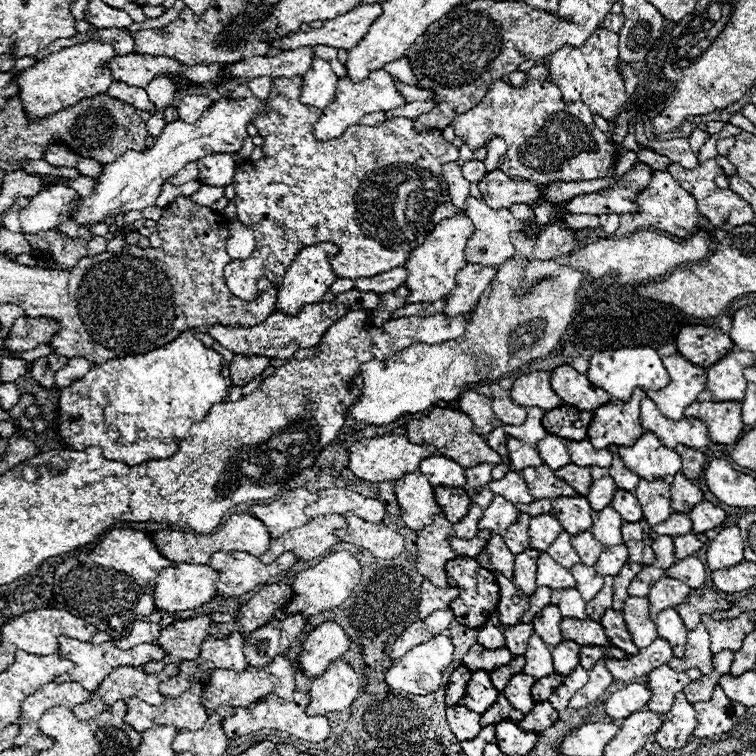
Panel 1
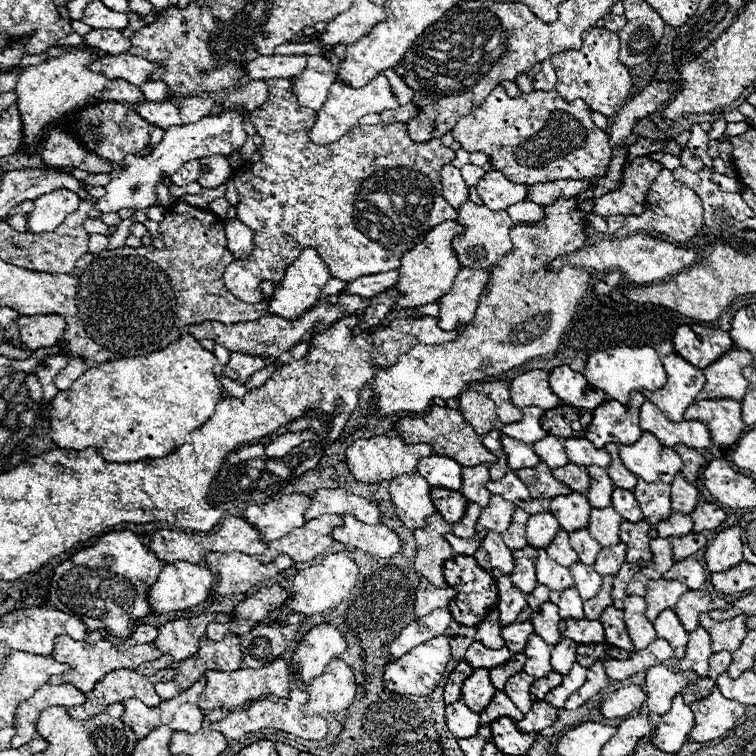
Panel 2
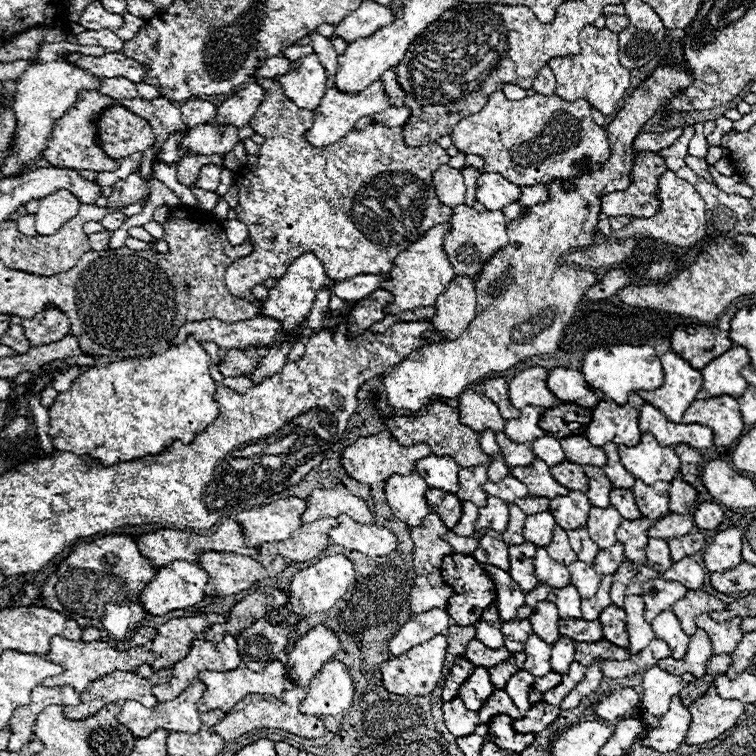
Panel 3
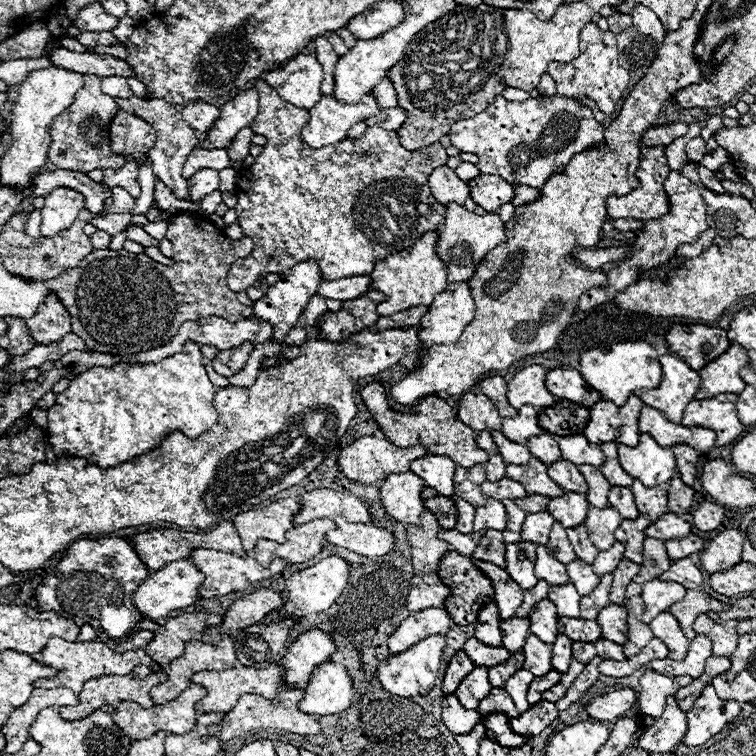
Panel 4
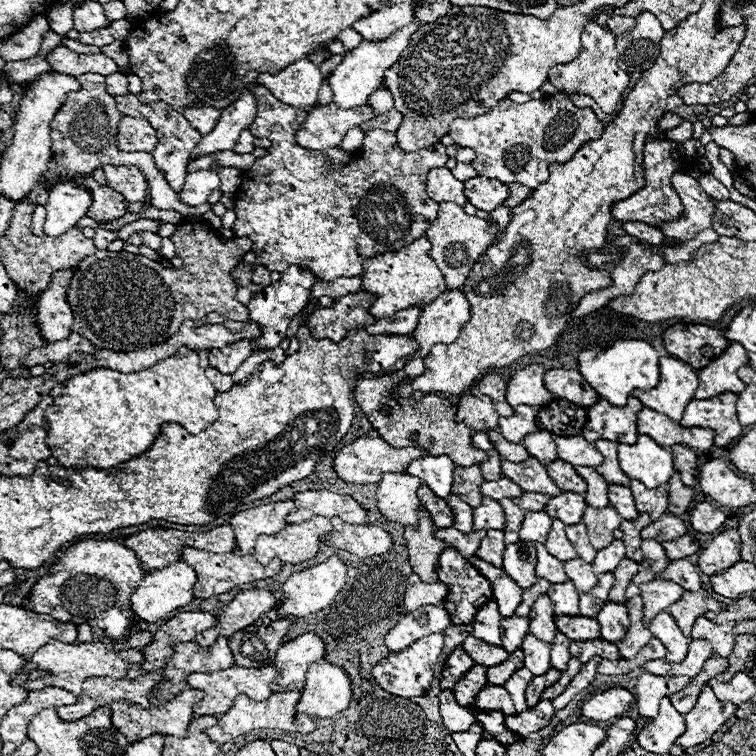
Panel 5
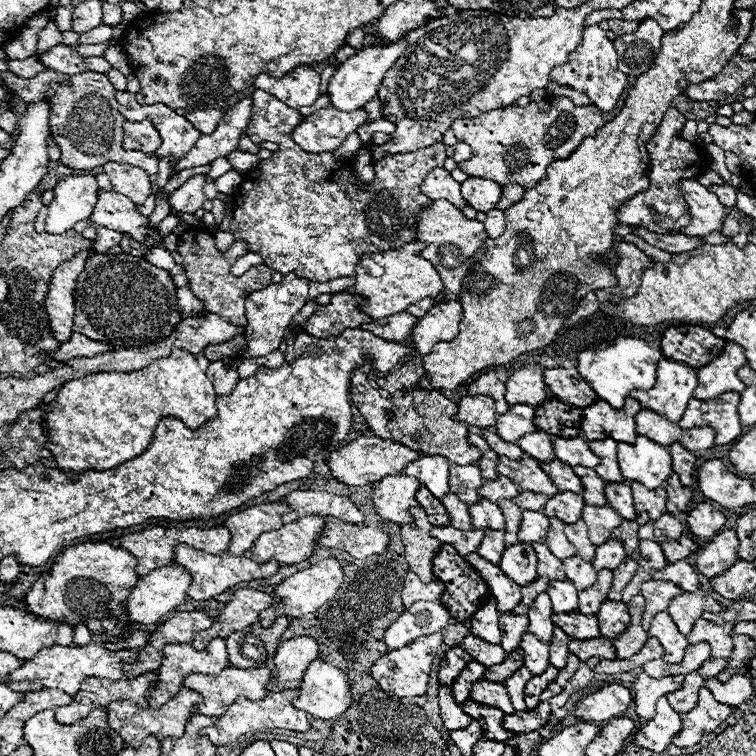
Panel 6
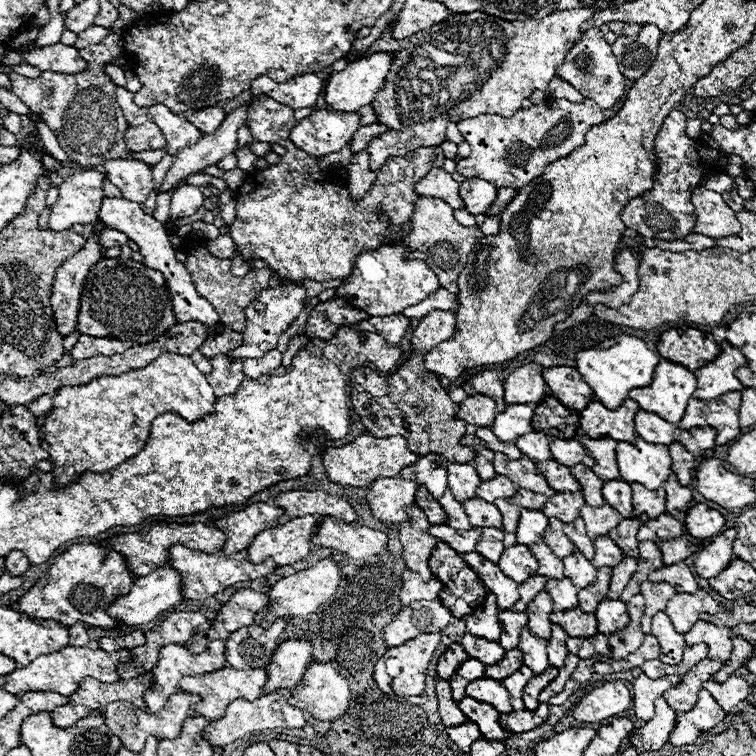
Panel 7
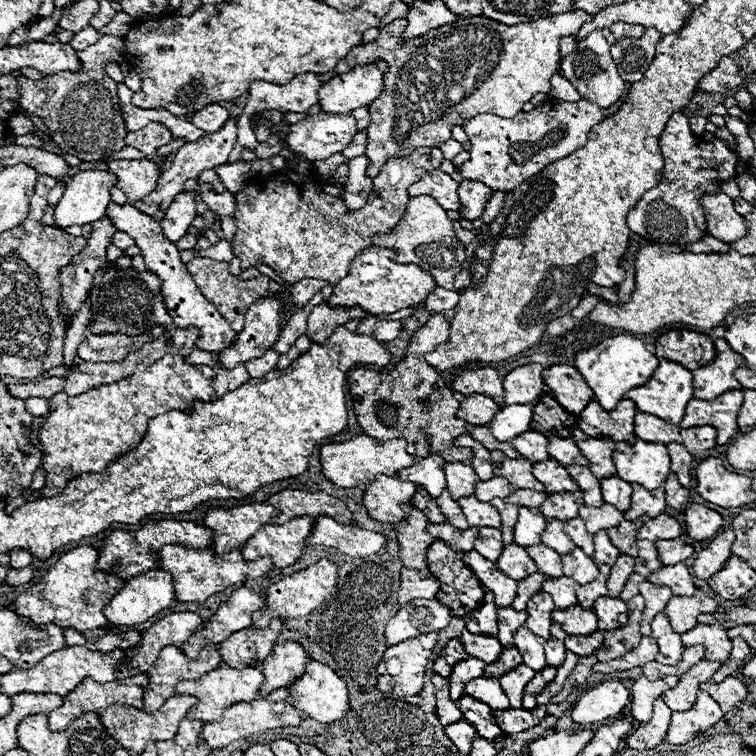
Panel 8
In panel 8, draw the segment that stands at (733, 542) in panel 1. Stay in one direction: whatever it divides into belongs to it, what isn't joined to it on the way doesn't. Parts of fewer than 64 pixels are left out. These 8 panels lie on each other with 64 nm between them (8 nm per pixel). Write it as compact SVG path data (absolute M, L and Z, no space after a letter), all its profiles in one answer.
M724 530L722 534L718 534L708 544L708 548L704 548L696 554L694 574L702 580L708 580L716 572L720 572L722 566L726 564L726 560L732 556L732 552L730 552L732 542L734 542L734 532L732 530Z

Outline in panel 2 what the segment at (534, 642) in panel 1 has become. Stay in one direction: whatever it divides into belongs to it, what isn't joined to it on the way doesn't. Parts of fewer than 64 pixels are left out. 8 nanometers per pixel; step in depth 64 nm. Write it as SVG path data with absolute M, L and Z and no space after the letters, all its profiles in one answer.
M532 634L524 648L524 654L526 654L524 672L530 672L530 676L534 676L534 678L542 678L548 672L552 672L550 652L552 652L552 646L546 644L540 636Z

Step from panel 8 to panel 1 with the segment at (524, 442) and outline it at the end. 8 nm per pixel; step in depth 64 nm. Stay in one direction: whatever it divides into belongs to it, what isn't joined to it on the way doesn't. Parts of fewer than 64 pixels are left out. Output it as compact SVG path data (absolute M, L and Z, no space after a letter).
M548 434L546 438L542 438L538 444L536 444L536 450L538 454L542 456L544 464L548 464L550 468L558 470L566 464L570 464L570 456L566 452L566 446L564 446L564 440L554 436L554 434Z

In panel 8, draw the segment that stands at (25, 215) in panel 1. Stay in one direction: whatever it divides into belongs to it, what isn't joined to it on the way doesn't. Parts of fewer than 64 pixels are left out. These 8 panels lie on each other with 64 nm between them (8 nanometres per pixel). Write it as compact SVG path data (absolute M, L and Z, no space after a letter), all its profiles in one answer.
M84 170L66 180L66 190L54 208L54 218L60 228L72 224L92 224L106 216L110 190L116 186L116 176L108 170Z

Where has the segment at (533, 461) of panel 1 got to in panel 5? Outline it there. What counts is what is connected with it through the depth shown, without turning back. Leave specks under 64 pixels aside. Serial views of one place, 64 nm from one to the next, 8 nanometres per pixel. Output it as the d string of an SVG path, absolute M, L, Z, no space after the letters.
M488 430L486 434L488 434L490 442L494 444L494 448L498 450L498 454L500 454L502 458L506 458L506 460L510 460L510 462L522 462L522 460L528 458L528 452L526 452L520 444L514 444L514 442L504 440L500 432L496 432L496 430Z

